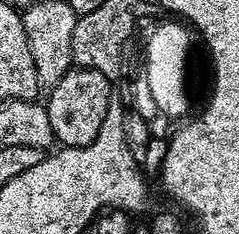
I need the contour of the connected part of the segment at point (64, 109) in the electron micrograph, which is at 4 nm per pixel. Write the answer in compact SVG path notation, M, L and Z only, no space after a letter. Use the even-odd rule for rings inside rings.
M69 68L67 74L47 93L46 107L50 114L50 126L57 141L65 148L90 146L106 122L106 114L112 111L113 81L98 70L89 68Z

